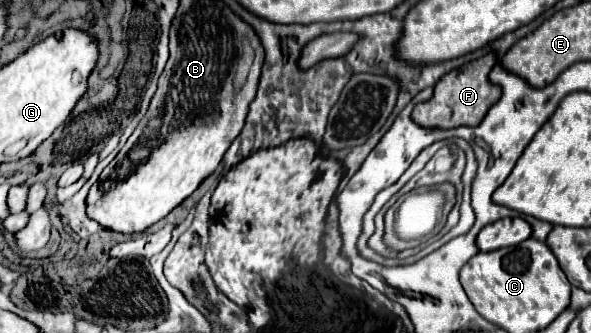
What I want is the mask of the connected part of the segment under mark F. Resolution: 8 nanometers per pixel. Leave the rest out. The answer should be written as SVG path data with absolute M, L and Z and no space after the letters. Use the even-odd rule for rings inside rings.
M485 54L483 58L469 62L457 70L451 70L435 84L433 98L421 102L413 108L411 120L425 128L457 128L457 126L479 126L489 108L499 100L501 88L489 82L489 70L495 66L495 54Z

